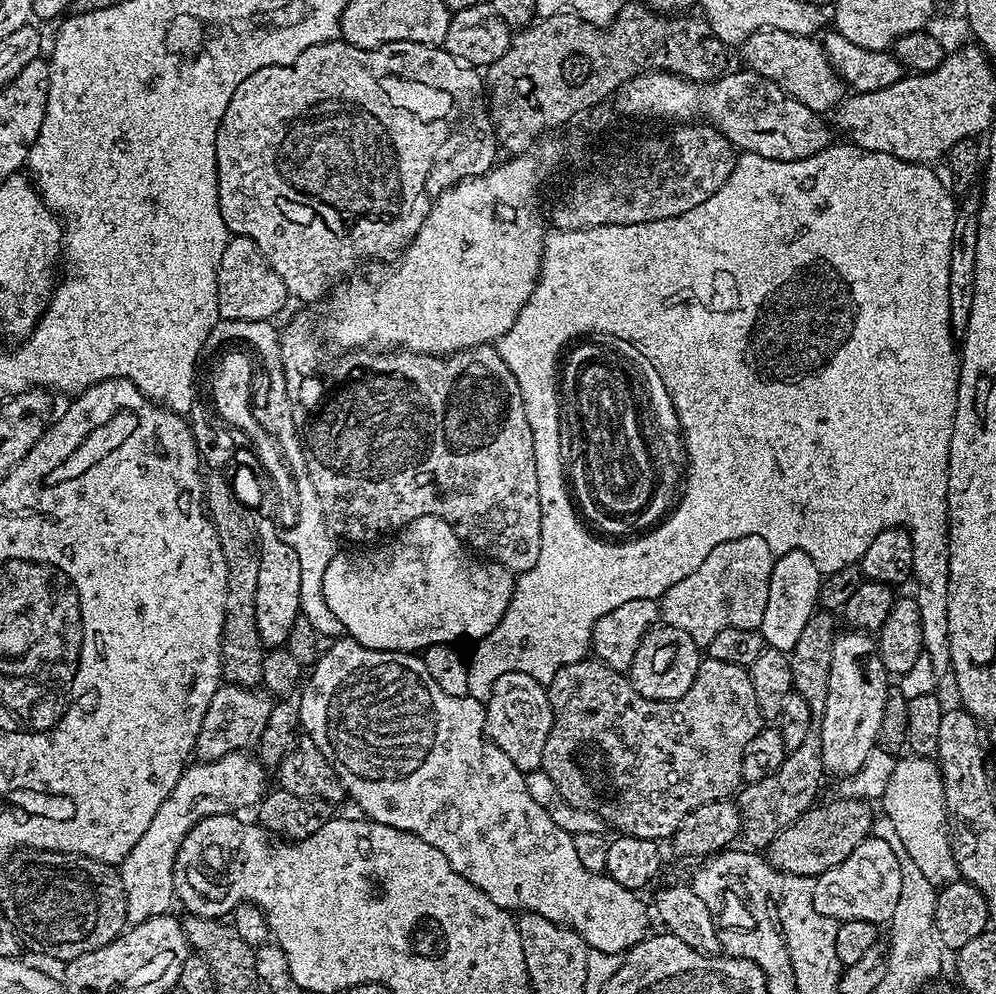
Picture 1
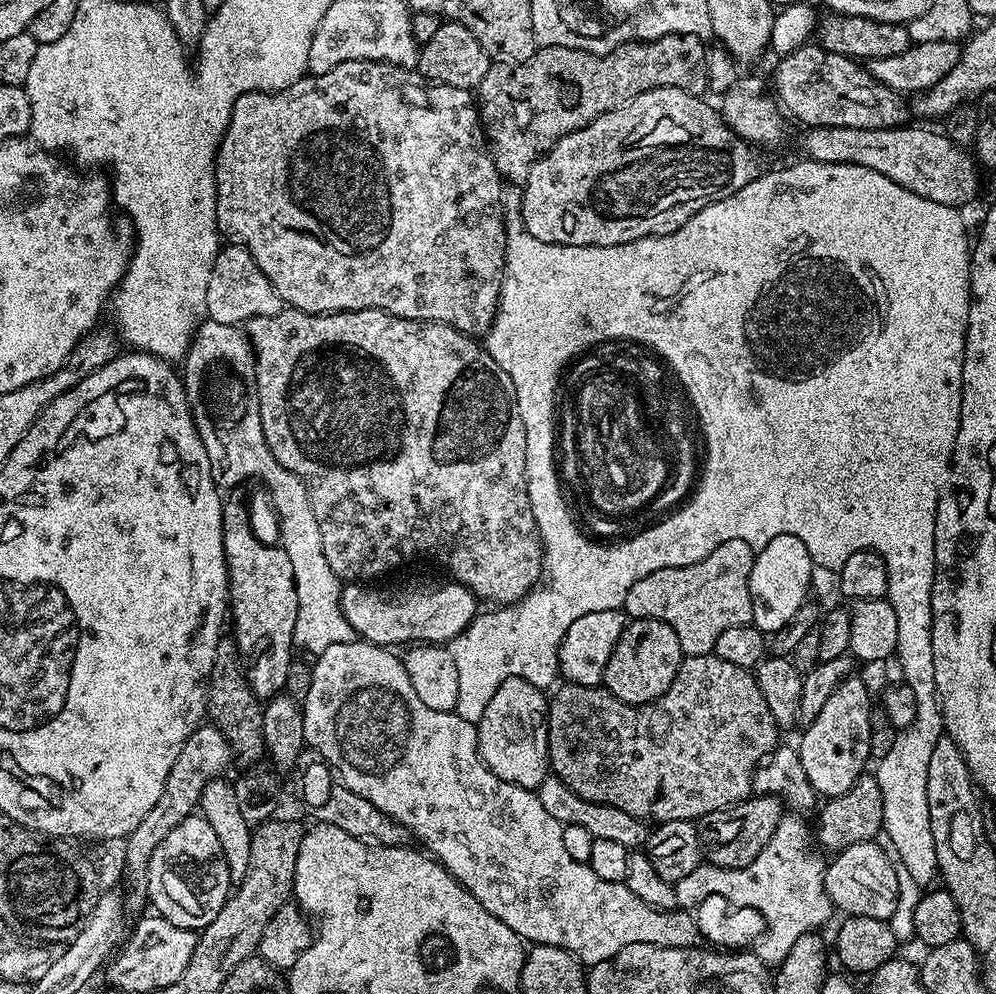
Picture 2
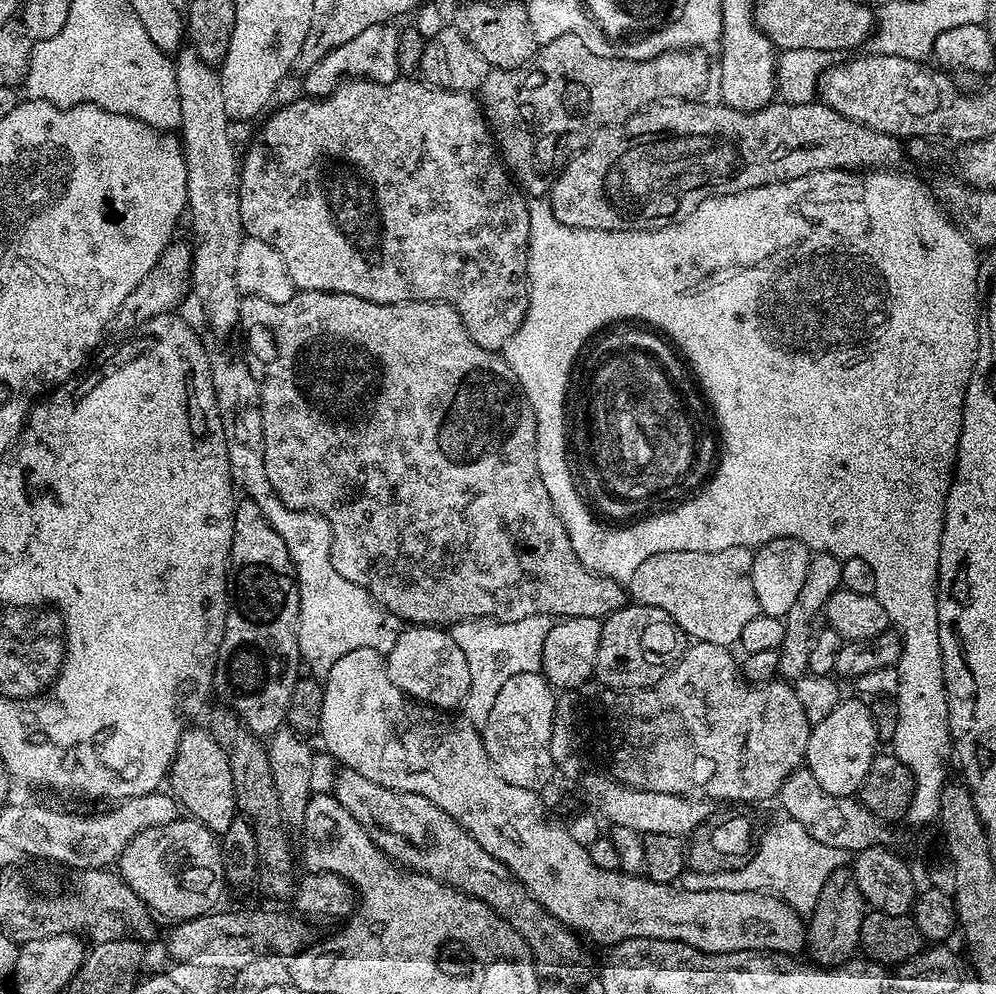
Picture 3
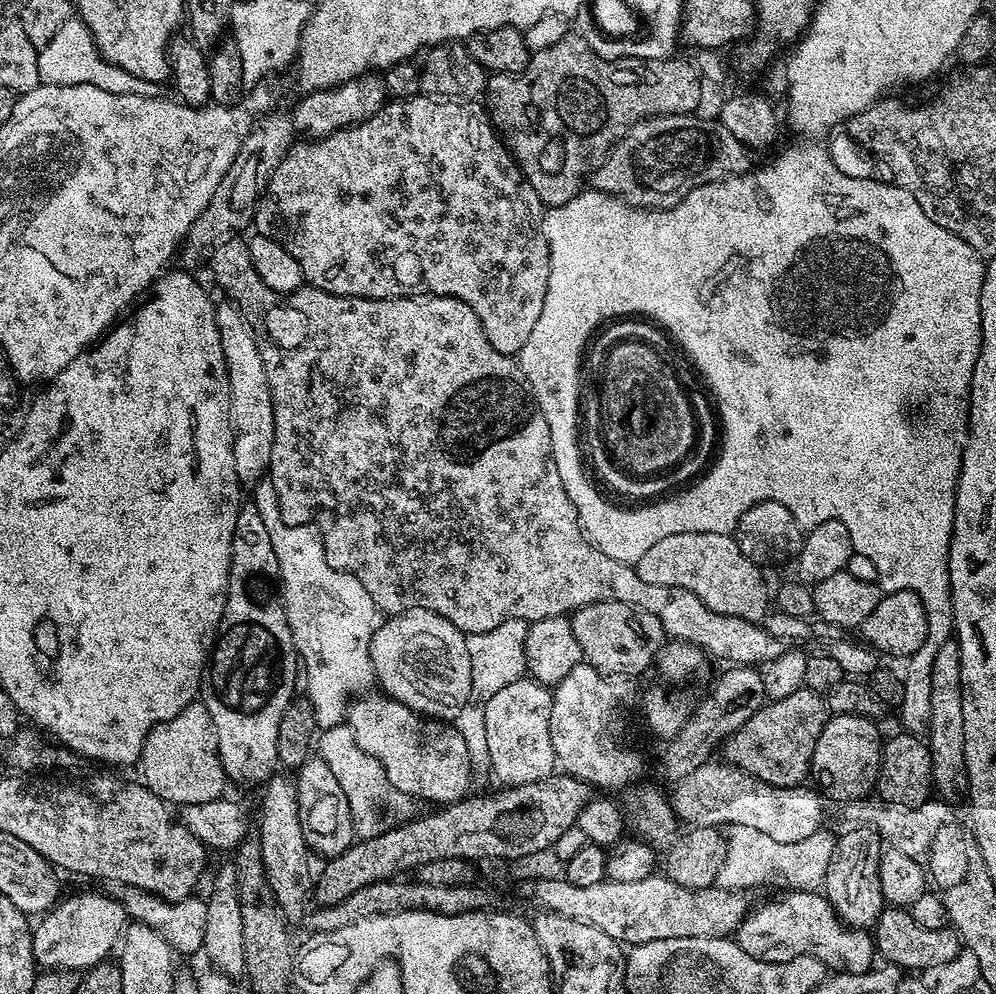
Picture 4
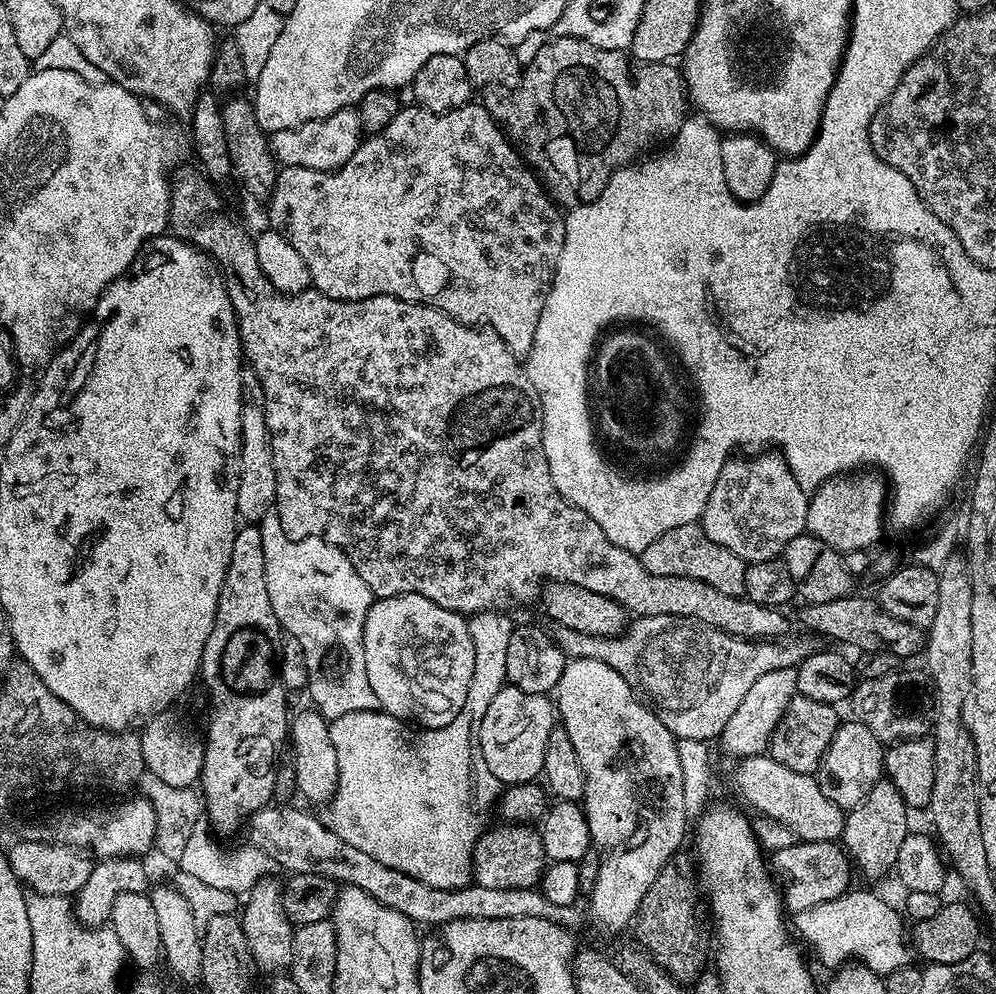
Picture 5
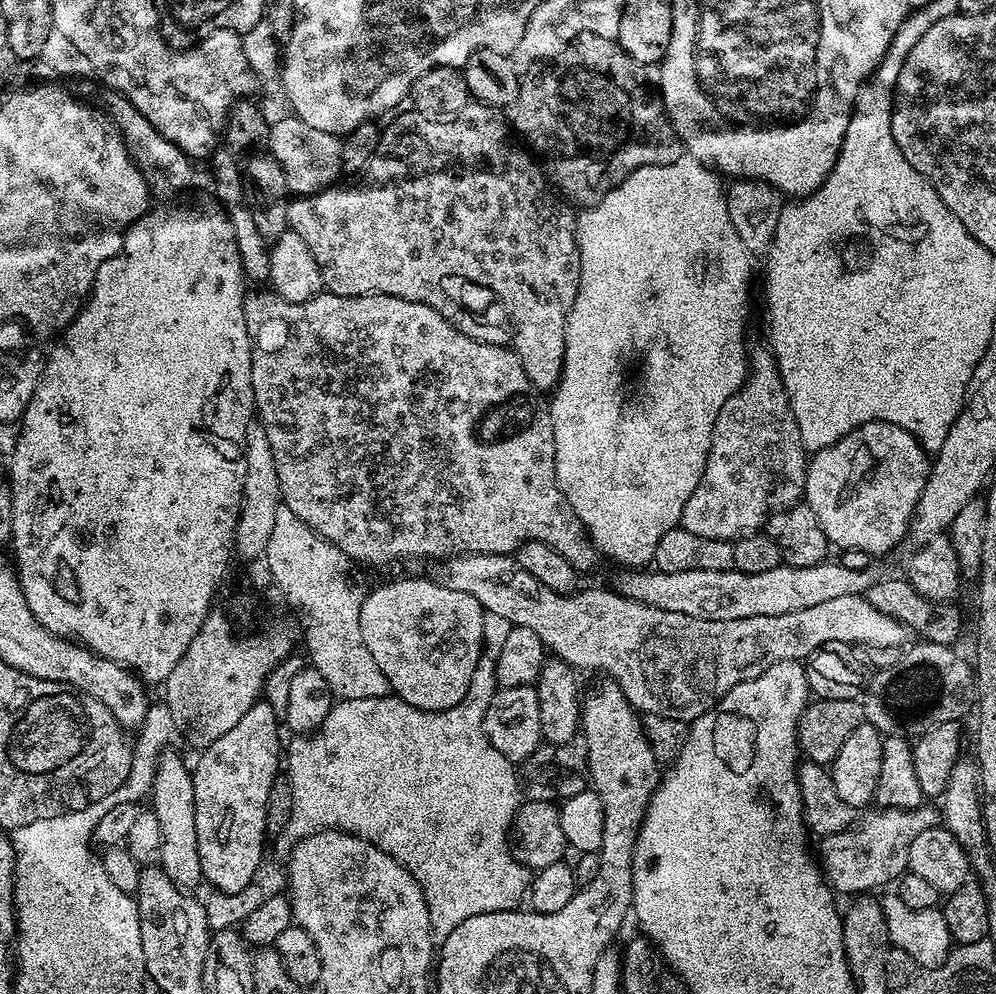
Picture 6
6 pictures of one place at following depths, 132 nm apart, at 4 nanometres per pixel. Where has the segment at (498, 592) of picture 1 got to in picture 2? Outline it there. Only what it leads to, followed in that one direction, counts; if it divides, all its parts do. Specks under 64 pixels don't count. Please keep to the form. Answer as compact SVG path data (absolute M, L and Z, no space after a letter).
M416 580L413 584L392 584L389 588L376 588L380 586L348 582L340 590L342 614L350 622L357 637L369 644L408 646L413 642L427 642L443 645L455 641L460 631L478 614L478 600L472 591L464 584L447 583L423 584Z

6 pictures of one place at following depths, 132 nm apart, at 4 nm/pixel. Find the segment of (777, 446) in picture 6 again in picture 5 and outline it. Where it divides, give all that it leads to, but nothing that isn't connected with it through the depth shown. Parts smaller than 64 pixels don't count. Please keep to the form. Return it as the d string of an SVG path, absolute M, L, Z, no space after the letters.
M764 450L744 458L748 460L736 459L730 458L722 466L698 523L710 542L726 546L747 565L783 557L786 546L805 535L809 493L798 486L798 478L779 451Z

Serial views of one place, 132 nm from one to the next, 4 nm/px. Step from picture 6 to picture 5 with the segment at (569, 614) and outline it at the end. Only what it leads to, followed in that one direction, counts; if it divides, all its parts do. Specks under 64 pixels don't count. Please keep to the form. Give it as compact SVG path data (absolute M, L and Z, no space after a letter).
M636 616L619 634L591 636L578 630L557 627L556 644L568 658L594 658L606 662L636 691L637 696L652 709L652 713L682 740L703 740L723 737L726 722L746 698L746 693L762 674L774 670L795 668L810 651L804 640L780 638L777 640L744 640L741 636L726 634L721 628L704 624L701 620L681 616Z

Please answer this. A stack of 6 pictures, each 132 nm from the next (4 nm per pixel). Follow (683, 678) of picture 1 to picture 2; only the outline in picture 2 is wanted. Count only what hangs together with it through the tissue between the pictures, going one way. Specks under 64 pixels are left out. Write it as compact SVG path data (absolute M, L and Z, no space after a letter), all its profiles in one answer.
M649 616L645 620L629 619L622 630L622 638L618 638L618 646L614 646L614 654L610 654L610 662L606 662L603 687L613 692L623 704L650 704L666 694L684 657L678 634L674 634L666 622Z

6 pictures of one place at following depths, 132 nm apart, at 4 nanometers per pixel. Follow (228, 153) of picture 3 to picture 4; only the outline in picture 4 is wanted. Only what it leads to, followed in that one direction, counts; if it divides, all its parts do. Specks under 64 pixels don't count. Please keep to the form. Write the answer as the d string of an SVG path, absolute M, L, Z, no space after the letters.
M231 302L216 304L216 321L220 335L220 349L222 358L226 358L226 374L228 375L227 390L230 394L230 414L232 426L236 434L234 442L234 470L238 474L241 485L255 486L265 479L270 466L270 450L274 450L274 406L270 394L270 382L266 382L266 366L262 362L262 354L258 337L244 320L239 308Z

